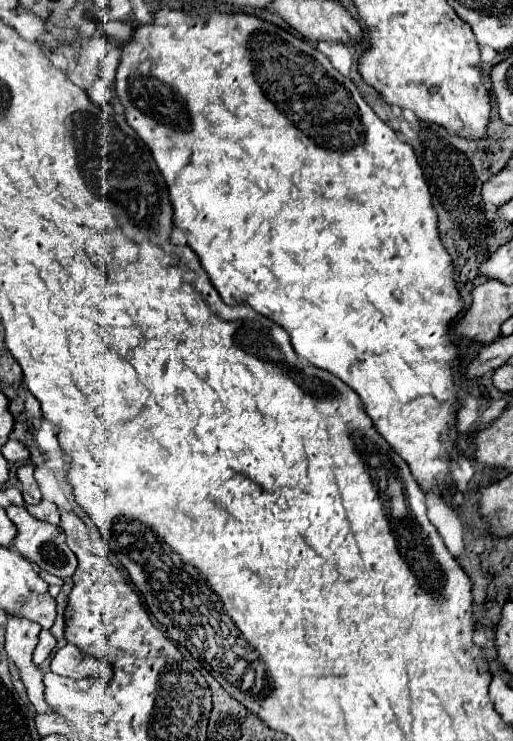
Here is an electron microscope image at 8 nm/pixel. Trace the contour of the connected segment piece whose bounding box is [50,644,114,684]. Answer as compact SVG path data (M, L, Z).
M70 644L60 648L52 656L50 670L58 676L68 676L68 678L98 678L104 684L108 684L114 676L114 670L106 660L88 656Z

